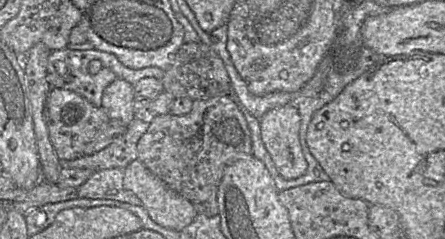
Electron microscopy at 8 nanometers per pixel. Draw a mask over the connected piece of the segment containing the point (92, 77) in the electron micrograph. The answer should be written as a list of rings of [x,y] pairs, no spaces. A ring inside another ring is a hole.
[[[65,48],[51,51],[46,67],[46,80],[51,87],[78,93],[96,107],[102,107],[103,92],[117,77],[134,85],[142,78],[162,80],[163,76],[164,70],[159,67],[131,69],[124,66],[114,54],[96,49],[78,51]],[[92,60],[99,60],[103,66],[96,74],[88,71],[88,64]]]

